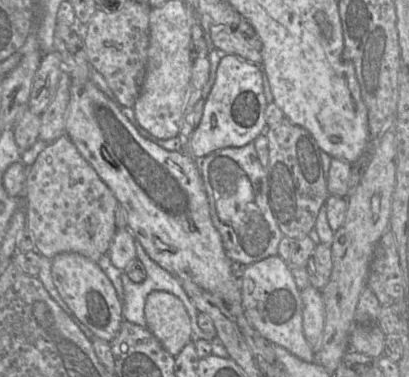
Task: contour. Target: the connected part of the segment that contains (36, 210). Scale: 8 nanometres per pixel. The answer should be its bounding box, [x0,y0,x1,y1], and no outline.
[24,135,118,263]

